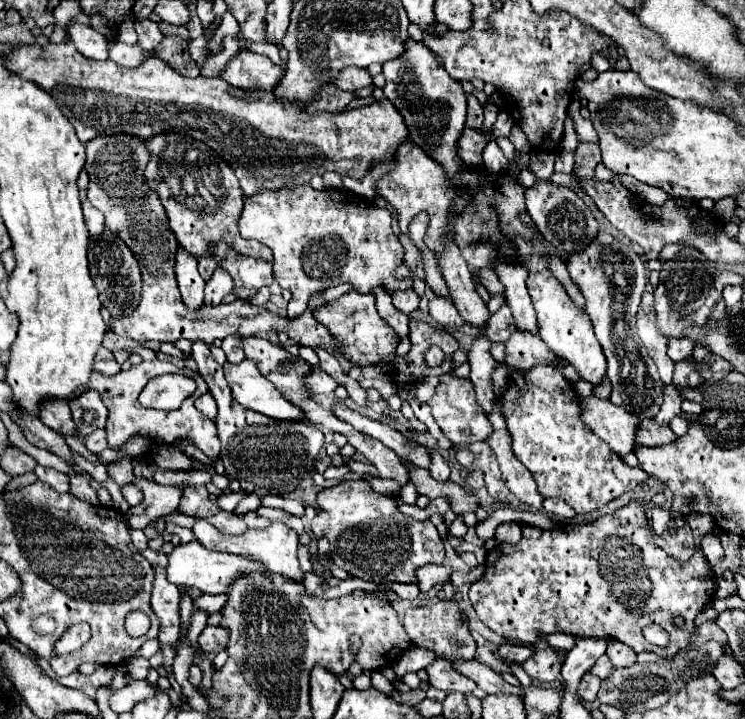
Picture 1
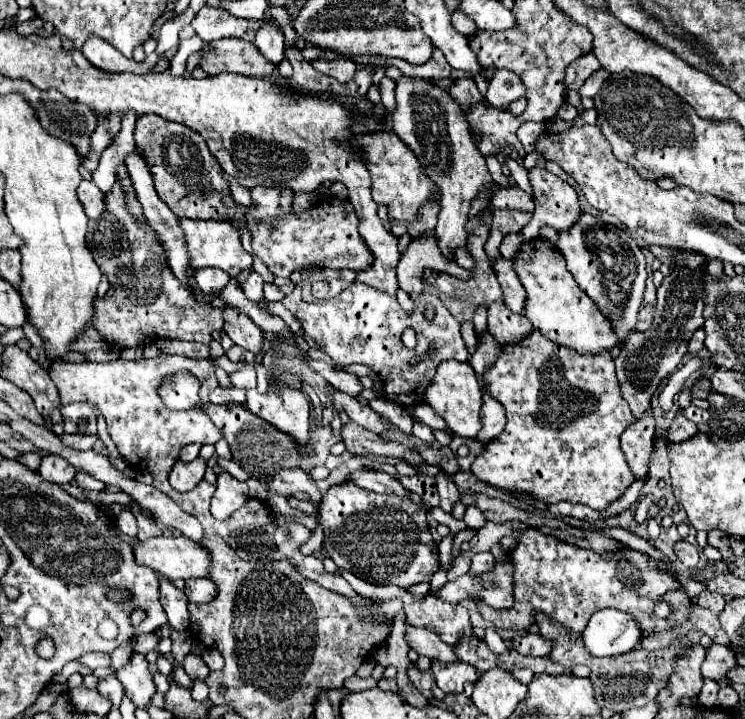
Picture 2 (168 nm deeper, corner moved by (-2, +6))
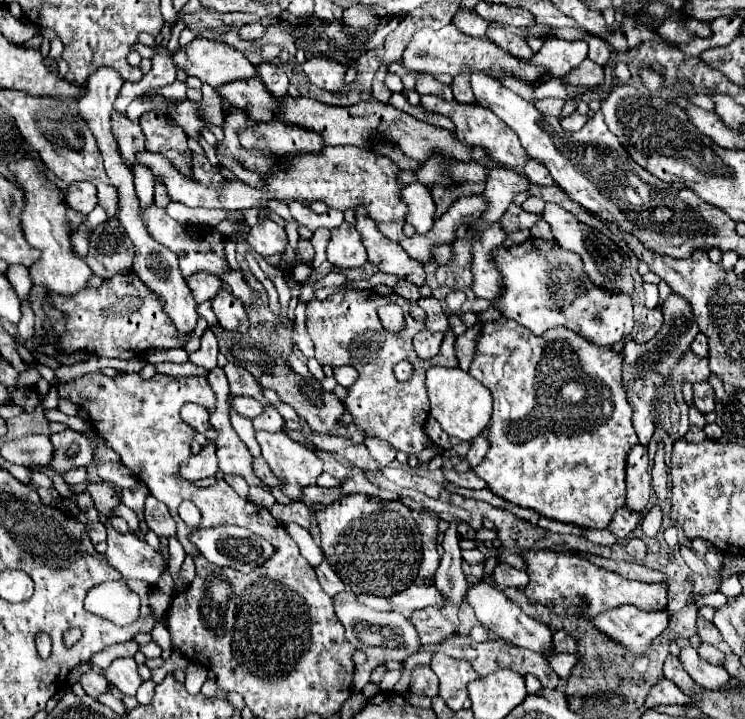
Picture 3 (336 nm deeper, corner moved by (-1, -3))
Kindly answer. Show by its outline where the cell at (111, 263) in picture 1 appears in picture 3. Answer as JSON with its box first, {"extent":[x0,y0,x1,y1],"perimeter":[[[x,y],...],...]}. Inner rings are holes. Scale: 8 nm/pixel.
{"extent":[85,218,133,278],"perimeter":[[[115,218],[97,226],[89,242],[91,244],[85,262],[93,270],[93,274],[111,278],[113,274],[127,274],[131,270],[133,244]]]}

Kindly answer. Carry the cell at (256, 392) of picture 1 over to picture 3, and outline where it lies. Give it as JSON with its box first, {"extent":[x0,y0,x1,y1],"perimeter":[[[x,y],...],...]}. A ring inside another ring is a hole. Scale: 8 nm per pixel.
{"extent":[255,430,323,502],"perimeter":[[[259,430],[259,432],[255,432],[255,436],[257,436],[257,442],[259,442],[261,450],[263,450],[265,462],[269,464],[269,468],[273,470],[273,474],[285,484],[283,494],[287,498],[295,500],[295,502],[301,500],[301,488],[317,482],[317,476],[323,472],[323,460],[317,456],[315,450],[303,446],[301,442],[291,440],[289,434],[285,434],[283,430],[279,430],[279,432]]]}

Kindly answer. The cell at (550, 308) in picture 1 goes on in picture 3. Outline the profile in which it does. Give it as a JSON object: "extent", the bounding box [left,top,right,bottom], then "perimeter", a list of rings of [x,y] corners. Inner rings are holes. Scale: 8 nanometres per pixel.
{"extent":[495,238,633,346],"perimeter":[[[529,238],[523,244],[511,246],[511,248],[495,248],[495,264],[503,274],[505,282],[505,294],[499,304],[495,304],[497,310],[503,312],[505,318],[511,318],[519,322],[521,326],[529,328],[533,334],[543,334],[551,328],[569,328],[581,338],[587,338],[587,342],[597,344],[597,346],[613,346],[617,342],[623,342],[627,334],[631,334],[633,328],[633,306],[631,298],[623,294],[609,294],[605,290],[599,290],[589,282],[589,278],[583,272],[581,258],[573,252],[563,250],[555,240],[539,240],[539,238]]]}

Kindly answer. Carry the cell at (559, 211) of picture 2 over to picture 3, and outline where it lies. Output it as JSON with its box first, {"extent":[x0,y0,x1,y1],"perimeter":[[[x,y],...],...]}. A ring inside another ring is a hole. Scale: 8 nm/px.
{"extent":[523,160,553,186],"perimeter":[[[529,160],[529,162],[525,164],[523,172],[525,172],[525,176],[529,178],[529,182],[533,182],[533,184],[545,186],[547,180],[553,180],[551,174],[547,172],[547,168],[543,168],[543,166],[541,166],[539,162],[535,162],[535,160]]]}

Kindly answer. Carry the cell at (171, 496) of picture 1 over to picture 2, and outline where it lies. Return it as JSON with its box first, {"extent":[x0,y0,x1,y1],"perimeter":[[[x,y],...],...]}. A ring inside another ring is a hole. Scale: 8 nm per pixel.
{"extent":[170,457,206,491],"perimeter":[[[196,457],[194,461],[188,461],[188,463],[176,461],[176,465],[172,467],[172,473],[170,473],[170,485],[176,491],[190,491],[192,487],[196,487],[202,481],[204,471],[206,471],[206,459]]]}

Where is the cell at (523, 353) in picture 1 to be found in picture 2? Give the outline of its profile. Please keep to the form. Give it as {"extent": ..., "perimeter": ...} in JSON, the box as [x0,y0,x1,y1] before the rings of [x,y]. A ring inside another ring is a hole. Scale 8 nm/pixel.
{"extent":[488,301,532,343],"perimeter":[[[502,301],[488,307],[488,331],[498,343],[516,343],[532,331],[532,323],[518,313],[512,313]]]}

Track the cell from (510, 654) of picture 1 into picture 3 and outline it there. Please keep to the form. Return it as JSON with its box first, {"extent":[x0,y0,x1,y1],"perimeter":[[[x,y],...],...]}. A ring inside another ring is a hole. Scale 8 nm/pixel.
{"extent":[553,630,577,654],"perimeter":[[[563,630],[553,632],[553,646],[555,646],[555,650],[563,650],[563,652],[569,652],[569,654],[577,652],[575,640],[567,632],[563,632]]]}

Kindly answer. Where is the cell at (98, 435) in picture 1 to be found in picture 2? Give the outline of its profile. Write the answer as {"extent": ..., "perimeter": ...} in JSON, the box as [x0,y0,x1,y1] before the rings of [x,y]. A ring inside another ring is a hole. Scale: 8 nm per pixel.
{"extent":[60,433,98,451],"perimeter":[[[64,433],[60,439],[66,447],[84,451],[84,449],[92,449],[92,445],[98,441],[98,435],[68,435],[68,433]]]}

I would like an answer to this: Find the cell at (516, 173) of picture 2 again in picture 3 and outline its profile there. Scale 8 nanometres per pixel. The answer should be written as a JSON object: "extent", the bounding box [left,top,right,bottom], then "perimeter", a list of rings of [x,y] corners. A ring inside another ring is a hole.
{"extent":[530,217,553,240],"perimeter":[[[541,217],[541,219],[530,229],[530,235],[533,238],[540,238],[545,240],[553,239],[553,235],[549,224]]]}

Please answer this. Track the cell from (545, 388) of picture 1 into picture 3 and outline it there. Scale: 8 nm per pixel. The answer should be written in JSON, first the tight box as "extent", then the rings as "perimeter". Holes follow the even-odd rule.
{"extent":[469,318,637,528],"perimeter":[[[501,318],[497,322],[485,322],[483,332],[479,336],[479,342],[477,342],[475,360],[469,368],[469,374],[473,378],[477,378],[483,386],[487,386],[493,394],[493,416],[491,416],[487,430],[483,430],[483,434],[491,440],[491,448],[489,448],[487,456],[483,458],[483,462],[473,468],[473,472],[481,480],[487,482],[487,488],[491,492],[495,492],[497,496],[501,496],[517,506],[531,508],[531,510],[539,512],[541,516],[569,522],[569,524],[577,524],[583,528],[605,528],[609,524],[613,512],[625,504],[625,496],[627,496],[625,458],[627,458],[627,452],[631,450],[631,446],[637,444],[637,434],[635,434],[633,424],[631,424],[633,412],[631,412],[631,406],[627,404],[627,394],[625,394],[623,384],[621,384],[621,356],[613,354],[605,346],[589,344],[585,338],[577,336],[575,332],[571,332],[567,328],[553,328],[553,330],[547,330],[543,336],[535,336],[525,326],[519,326],[507,318]]]}

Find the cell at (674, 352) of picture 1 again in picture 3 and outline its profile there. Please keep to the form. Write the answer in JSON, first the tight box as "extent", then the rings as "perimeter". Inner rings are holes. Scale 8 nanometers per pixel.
{"extent":[691,332,707,358],"perimeter":[[[701,332],[695,336],[695,340],[693,340],[693,344],[691,344],[691,350],[693,350],[693,354],[697,354],[699,358],[707,358],[707,338],[705,338]]]}

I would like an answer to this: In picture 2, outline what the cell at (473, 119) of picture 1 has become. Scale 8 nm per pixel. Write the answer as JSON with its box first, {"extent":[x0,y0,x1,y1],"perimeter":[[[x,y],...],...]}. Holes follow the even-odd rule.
{"extent":[450,77,482,109],"perimeter":[[[462,77],[462,79],[456,79],[452,85],[450,85],[450,93],[452,97],[460,103],[462,109],[468,109],[472,103],[478,103],[482,101],[482,95],[474,83],[472,77]]]}

